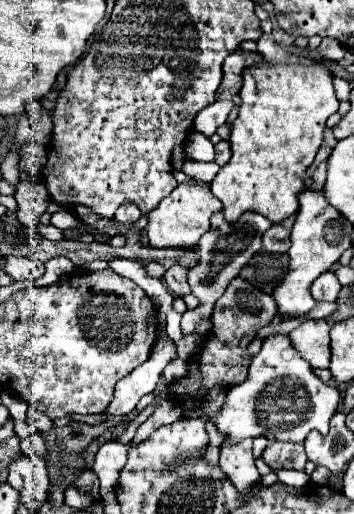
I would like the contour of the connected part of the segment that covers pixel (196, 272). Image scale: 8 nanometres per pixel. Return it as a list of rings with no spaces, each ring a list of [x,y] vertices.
[[[217,212],[211,218],[211,230],[207,234],[203,234],[199,246],[191,248],[191,252],[195,252],[199,256],[199,264],[195,268],[191,268],[191,272],[189,272],[189,284],[191,284],[193,294],[201,298],[201,306],[182,314],[181,330],[183,330],[183,334],[193,334],[195,324],[199,320],[211,318],[217,298],[225,292],[227,284],[239,274],[239,270],[245,266],[245,262],[261,248],[261,236],[269,226],[271,226],[271,222],[265,216],[255,214],[255,212],[243,214],[235,226],[229,224],[221,212]]]

